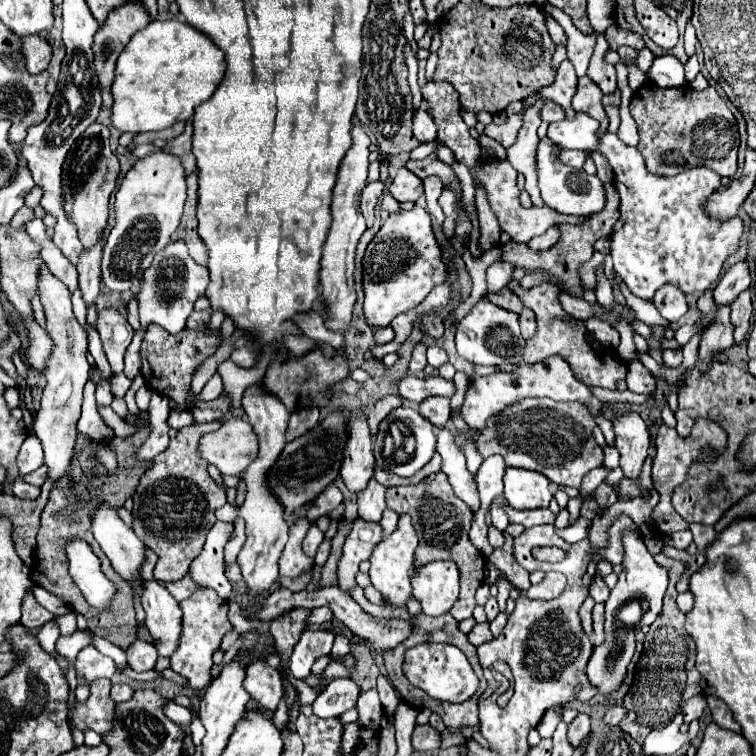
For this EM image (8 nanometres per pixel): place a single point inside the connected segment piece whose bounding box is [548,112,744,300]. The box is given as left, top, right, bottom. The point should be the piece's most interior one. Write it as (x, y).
(663, 235)

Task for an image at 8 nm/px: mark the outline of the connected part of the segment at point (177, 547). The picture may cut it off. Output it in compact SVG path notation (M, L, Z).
M220 420L204 424L194 422L178 430L178 434L170 438L168 448L154 458L154 464L142 474L136 494L132 496L134 532L152 552L156 552L158 562L154 576L162 584L176 582L188 574L192 560L202 552L208 530L216 522L214 510L226 504L226 494L210 478L206 472L208 464L196 452L200 436L216 430L220 424Z

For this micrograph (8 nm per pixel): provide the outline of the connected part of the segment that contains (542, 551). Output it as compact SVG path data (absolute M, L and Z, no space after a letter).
M556 546L537 547L533 549L532 553L536 559L542 560L542 562L562 562L566 556L566 552Z

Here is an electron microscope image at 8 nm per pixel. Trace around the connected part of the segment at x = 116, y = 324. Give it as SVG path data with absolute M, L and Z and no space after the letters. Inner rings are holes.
M104 308L98 310L98 334L102 338L106 358L112 366L112 374L120 374L124 370L124 352L134 336L132 326L118 310Z

